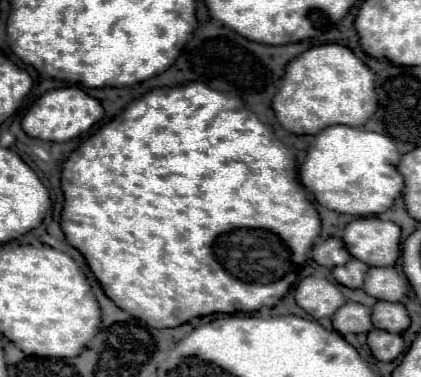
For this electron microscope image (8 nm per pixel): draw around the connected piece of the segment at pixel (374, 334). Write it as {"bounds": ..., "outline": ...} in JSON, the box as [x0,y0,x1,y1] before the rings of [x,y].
{"bounds":[367,329,403,361],"outline":[[[371,329],[367,337],[367,345],[371,353],[379,361],[393,361],[403,353],[403,339],[397,333],[381,331],[381,329]]]}

